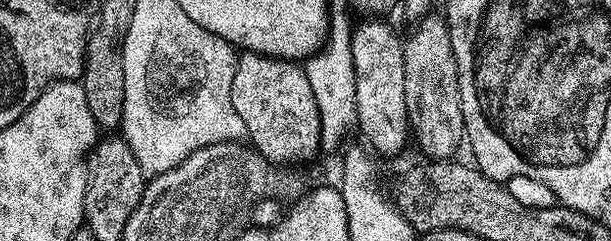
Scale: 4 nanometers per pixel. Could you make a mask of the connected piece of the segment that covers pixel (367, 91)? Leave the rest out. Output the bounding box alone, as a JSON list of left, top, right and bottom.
[351,20,409,155]

